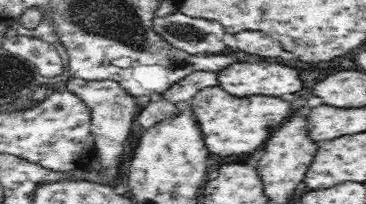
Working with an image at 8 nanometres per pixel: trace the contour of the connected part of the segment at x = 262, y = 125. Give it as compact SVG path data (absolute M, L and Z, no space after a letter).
M210 86L200 90L195 94L190 106L204 132L206 146L210 148L210 152L220 156L256 150L266 142L266 138L270 138L272 130L280 126L280 120L290 112L290 104L280 98L272 98L272 96L236 98L226 94L226 90L222 90L220 86Z

